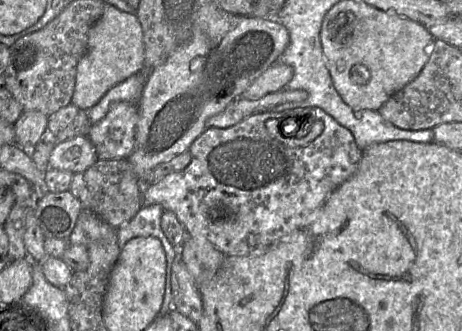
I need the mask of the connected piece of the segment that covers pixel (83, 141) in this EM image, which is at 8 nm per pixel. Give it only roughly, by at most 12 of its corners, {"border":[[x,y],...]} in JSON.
{"border":[[90,139],[53,147],[52,169],[83,173],[98,159]]}

